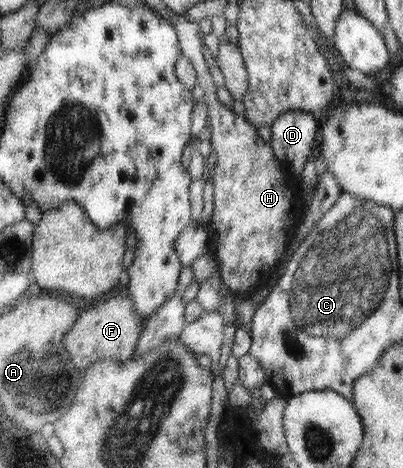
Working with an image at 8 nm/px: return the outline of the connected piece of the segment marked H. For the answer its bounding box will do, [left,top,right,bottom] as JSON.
[171,16,304,292]

